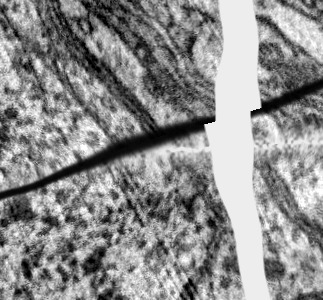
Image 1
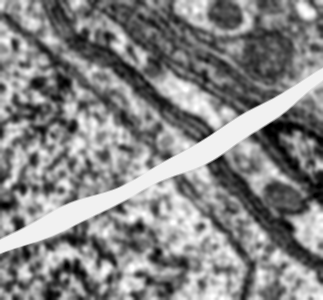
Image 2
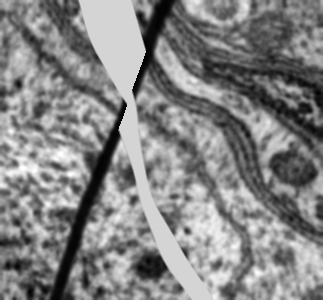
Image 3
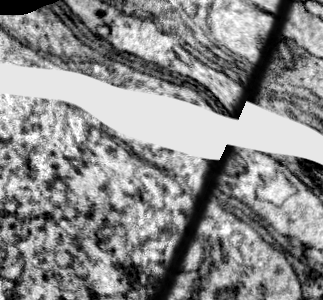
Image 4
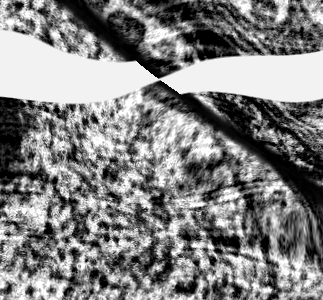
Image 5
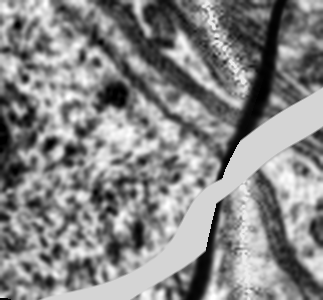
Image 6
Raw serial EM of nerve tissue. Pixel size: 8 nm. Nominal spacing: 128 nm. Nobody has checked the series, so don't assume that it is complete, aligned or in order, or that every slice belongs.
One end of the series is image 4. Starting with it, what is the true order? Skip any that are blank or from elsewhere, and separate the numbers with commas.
4, 1, 2, 3, 5, 6

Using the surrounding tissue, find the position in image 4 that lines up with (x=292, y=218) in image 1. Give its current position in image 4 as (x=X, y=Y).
(x=267, y=243)

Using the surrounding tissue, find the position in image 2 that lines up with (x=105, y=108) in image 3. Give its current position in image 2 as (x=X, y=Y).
(x=111, y=111)

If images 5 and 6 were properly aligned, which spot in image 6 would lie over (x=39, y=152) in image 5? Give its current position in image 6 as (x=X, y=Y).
(x=17, y=161)

